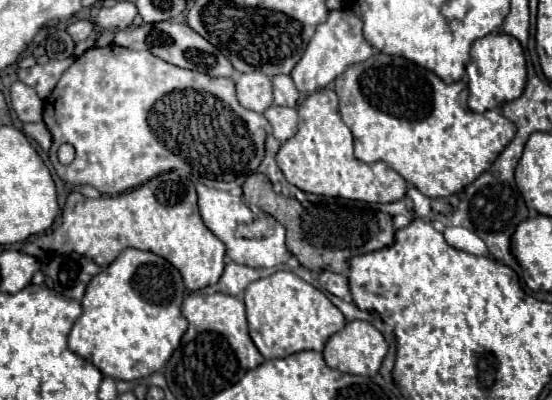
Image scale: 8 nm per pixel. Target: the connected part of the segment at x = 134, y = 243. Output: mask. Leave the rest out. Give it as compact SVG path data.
M169 171L169 173L157 175L133 191L113 195L113 197L89 199L89 197L81 195L79 191L73 191L73 193L69 193L69 197L63 205L61 221L63 221L61 231L63 231L65 239L71 243L71 247L75 249L75 253L87 255L87 259L95 261L99 267L109 265L121 253L121 249L127 249L127 247L151 251L155 255L165 257L173 267L177 267L179 273L183 275L187 289L191 289L191 291L217 283L225 268L225 245L205 227L205 223L199 215L199 207L197 207L195 183L187 175L181 175L179 171Z

